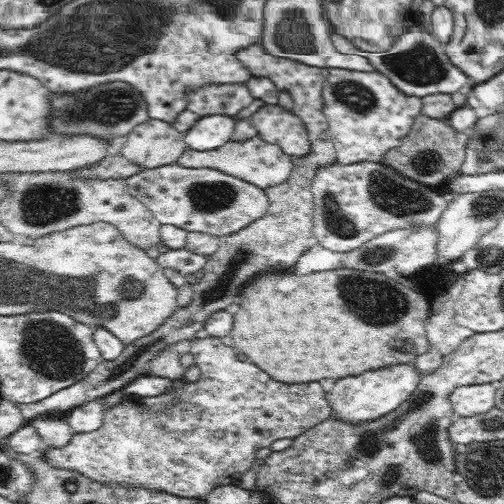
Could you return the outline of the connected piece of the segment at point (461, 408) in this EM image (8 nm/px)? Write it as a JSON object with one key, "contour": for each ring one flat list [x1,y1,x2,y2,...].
{"contour":[[494,384,468,385,455,388,449,394,456,417,472,417,488,412,497,406]]}

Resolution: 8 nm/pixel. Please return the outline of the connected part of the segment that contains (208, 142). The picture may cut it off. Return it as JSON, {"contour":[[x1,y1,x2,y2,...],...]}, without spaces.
{"contour":[[212,115,199,117,185,132,185,141,192,150,212,150,230,141,235,126,235,118]]}

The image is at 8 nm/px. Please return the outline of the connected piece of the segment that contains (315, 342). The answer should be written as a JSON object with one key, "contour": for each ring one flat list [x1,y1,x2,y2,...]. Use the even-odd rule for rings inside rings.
{"contour":[[350,266,328,272,312,272,306,276,296,276,290,270,256,276,240,290,244,300,233,314,230,335,234,341,233,348,236,353,246,354,250,362,274,380,293,385,322,378,337,381,348,374,359,375,396,363,413,364,416,356,430,348,425,328,431,316,431,303,404,282,408,280,398,274,374,274]]}

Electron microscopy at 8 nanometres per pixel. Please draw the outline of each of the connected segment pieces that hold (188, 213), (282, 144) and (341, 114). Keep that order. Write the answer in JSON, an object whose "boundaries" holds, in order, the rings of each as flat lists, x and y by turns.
{"boundaries":[[[177,162,153,169,143,169,138,174,123,179,131,196,140,200,160,225,173,225,187,232,205,233,216,237,237,234,240,230,258,221,267,214,271,206,264,189,258,188,241,178,214,169,193,169,180,166]],[[265,105,253,117,252,125,266,142,274,143,286,154,307,156,310,153,310,139,302,119,292,110,279,105]],[[330,69,321,98,323,116,332,135,335,160,343,165,360,161,380,163,392,147,401,145,416,118,422,114,422,97,402,93,387,76,376,70]]]}

